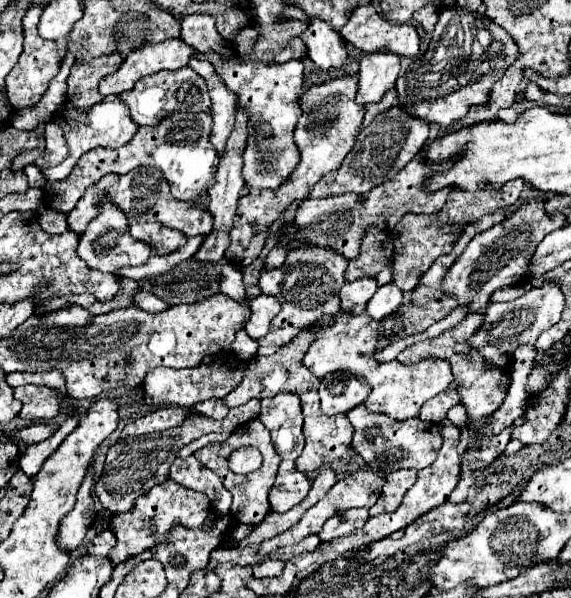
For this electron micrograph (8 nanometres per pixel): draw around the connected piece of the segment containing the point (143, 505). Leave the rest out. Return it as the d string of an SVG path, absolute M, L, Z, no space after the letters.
M172 479L152 487L150 493L136 499L134 507L128 513L112 515L108 521L110 531L116 535L116 547L110 551L110 561L118 565L120 561L126 561L132 555L138 555L140 551L146 551L154 547L158 541L164 539L164 535L170 531L174 523L182 523L184 527L202 527L206 523L206 517L210 515L210 499L204 493L186 489Z

